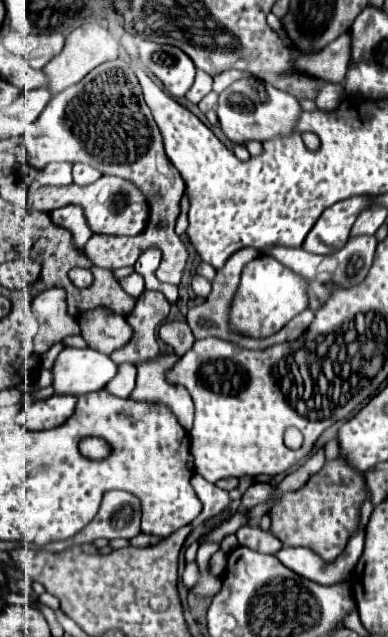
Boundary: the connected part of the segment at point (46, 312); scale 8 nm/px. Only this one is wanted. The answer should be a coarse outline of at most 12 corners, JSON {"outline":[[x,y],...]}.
{"outline":[[62,288],[40,292],[32,310],[40,322],[34,352],[62,342],[60,318],[66,312]]}

